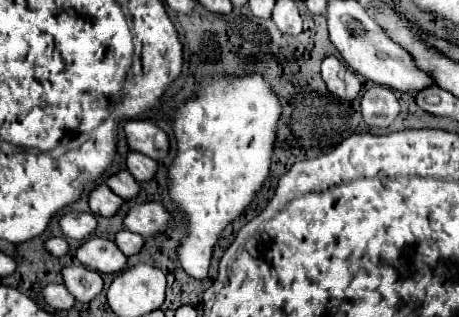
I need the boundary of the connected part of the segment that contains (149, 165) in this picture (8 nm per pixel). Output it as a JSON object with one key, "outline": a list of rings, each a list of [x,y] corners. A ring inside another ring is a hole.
{"outline":[[[129,152],[125,164],[137,182],[151,180],[155,176],[155,170],[157,170],[157,162],[141,152]]]}

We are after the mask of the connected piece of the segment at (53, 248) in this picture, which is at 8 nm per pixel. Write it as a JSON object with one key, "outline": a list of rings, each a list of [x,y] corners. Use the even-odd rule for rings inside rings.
{"outline":[[[49,238],[49,240],[45,240],[45,250],[49,252],[49,254],[53,254],[53,256],[57,256],[57,258],[61,258],[61,256],[65,256],[67,254],[67,242],[65,242],[65,238]]]}

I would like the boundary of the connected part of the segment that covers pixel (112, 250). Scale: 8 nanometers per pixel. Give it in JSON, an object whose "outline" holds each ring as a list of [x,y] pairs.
{"outline":[[[97,236],[85,240],[77,248],[75,256],[83,266],[89,266],[91,270],[103,274],[115,274],[127,264],[127,256],[115,246],[115,242]]]}

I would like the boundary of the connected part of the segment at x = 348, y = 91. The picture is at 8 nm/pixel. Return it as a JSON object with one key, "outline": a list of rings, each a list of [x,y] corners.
{"outline":[[[335,56],[325,58],[323,66],[321,66],[321,76],[323,76],[329,92],[333,92],[343,102],[351,102],[351,100],[355,100],[359,96],[361,80],[339,58],[335,58]]]}

